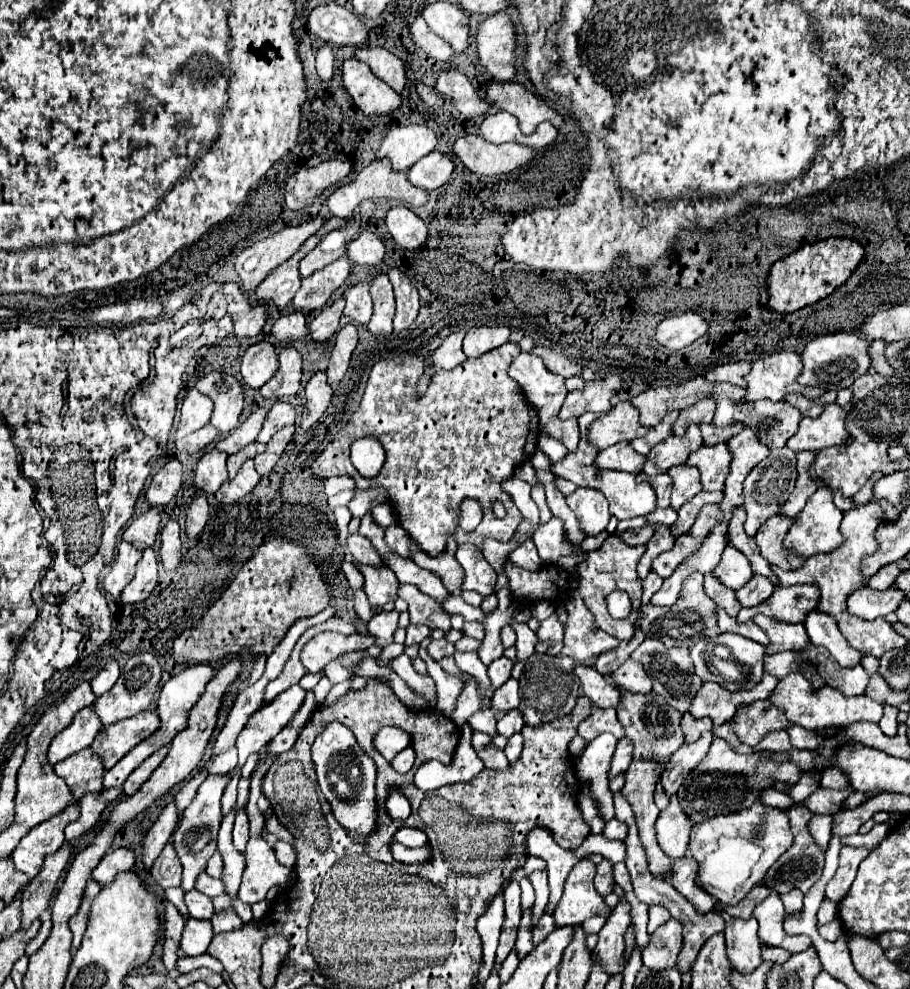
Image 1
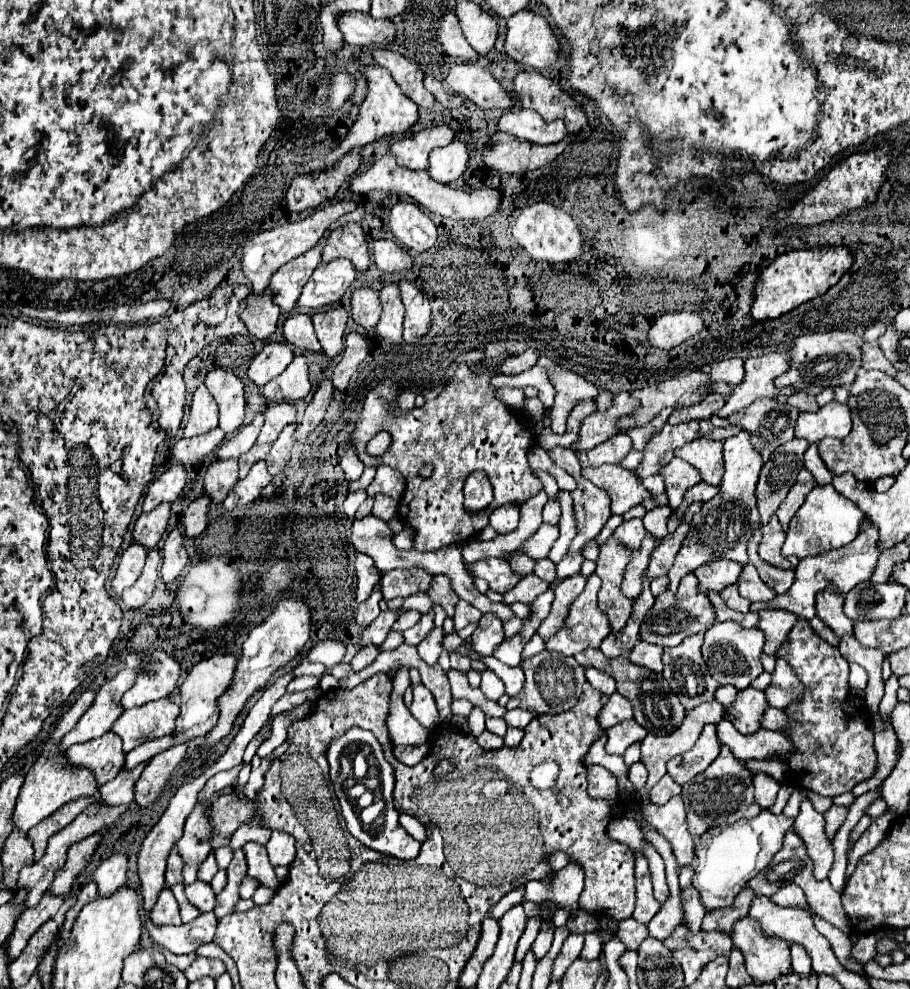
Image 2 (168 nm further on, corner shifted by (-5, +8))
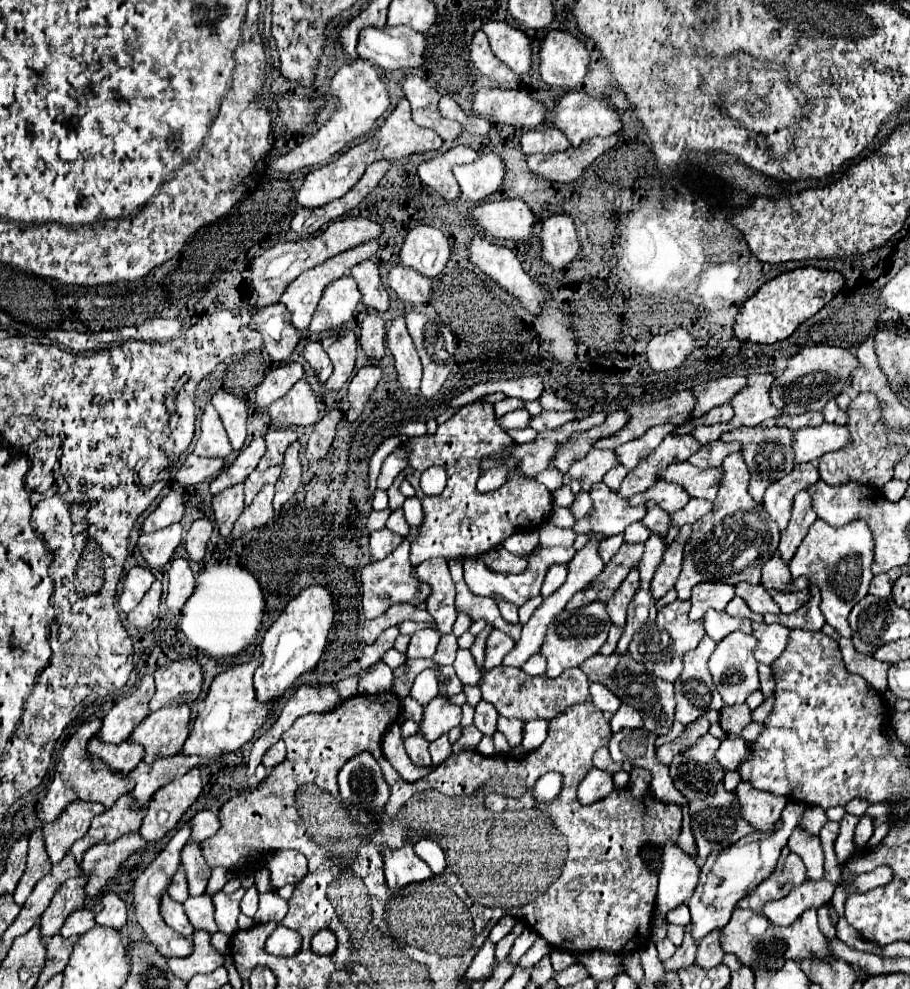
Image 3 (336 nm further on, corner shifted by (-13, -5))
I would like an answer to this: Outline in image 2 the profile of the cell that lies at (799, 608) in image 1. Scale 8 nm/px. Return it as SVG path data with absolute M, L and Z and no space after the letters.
M869 527L867 531L859 533L859 537L855 541L851 541L851 545L845 545L843 549L835 549L835 551L827 551L823 555L801 559L801 563L795 569L795 581L789 587L789 591L781 593L781 595L775 595L771 601L765 601L765 603L751 603L751 611L785 609L785 611L795 613L797 617L807 619L807 621L813 619L815 617L815 595L819 591L827 589L829 585L837 585L841 595L845 595L857 583L871 579L871 573L875 571L877 559L881 555L877 539L879 539L879 529Z

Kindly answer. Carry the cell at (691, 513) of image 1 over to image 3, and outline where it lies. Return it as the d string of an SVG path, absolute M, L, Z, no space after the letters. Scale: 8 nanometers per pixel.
M689 500L687 502L687 506L683 506L683 510L679 510L679 512L675 512L673 516L671 516L671 526L669 526L669 530L667 530L667 534L665 534L665 542L669 544L671 540L675 540L675 536L677 536L677 532L679 532L679 528L683 526L683 524L693 524L695 520L699 520L703 514L707 514L711 510L711 502L705 502L705 500Z

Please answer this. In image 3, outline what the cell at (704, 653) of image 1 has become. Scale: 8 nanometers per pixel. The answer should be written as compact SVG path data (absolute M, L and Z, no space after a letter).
M731 632L729 636L725 636L715 652L709 658L709 672L713 678L715 688L719 690L723 702L727 706L735 704L735 702L745 702L745 698L759 690L759 676L757 676L757 660L753 658L753 648L757 646L757 638L751 634L743 634L743 632Z

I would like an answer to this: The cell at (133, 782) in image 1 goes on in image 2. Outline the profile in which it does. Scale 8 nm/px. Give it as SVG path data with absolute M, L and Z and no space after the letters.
M181 743L147 761L139 781L135 783L135 801L141 807L151 805L161 795L165 783L171 779L173 769L185 757L185 751L187 751L187 743Z

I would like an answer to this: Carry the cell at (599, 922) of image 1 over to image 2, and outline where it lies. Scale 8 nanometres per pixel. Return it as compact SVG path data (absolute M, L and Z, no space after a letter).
M599 931L585 935L585 947L581 951L583 957L599 957L601 953L601 943L603 943L603 935Z

